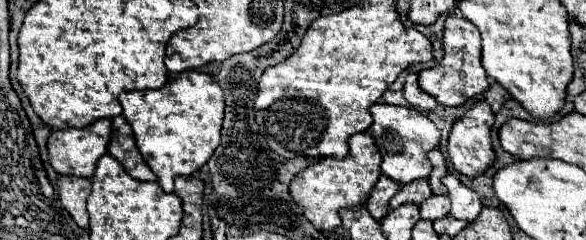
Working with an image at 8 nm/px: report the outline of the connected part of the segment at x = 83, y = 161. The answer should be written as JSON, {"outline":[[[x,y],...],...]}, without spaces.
{"outline":[[[100,119],[84,129],[52,131],[48,137],[50,165],[62,175],[92,177],[96,161],[108,151],[110,119]]]}

